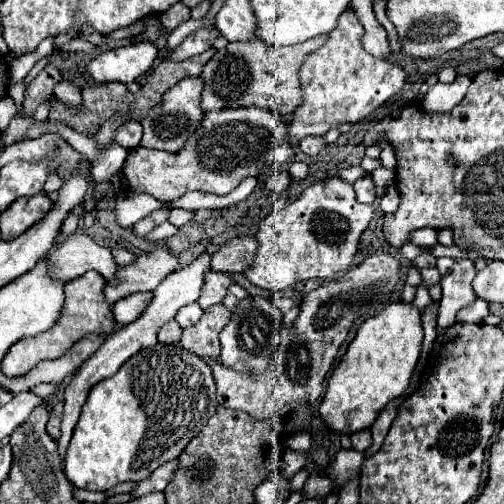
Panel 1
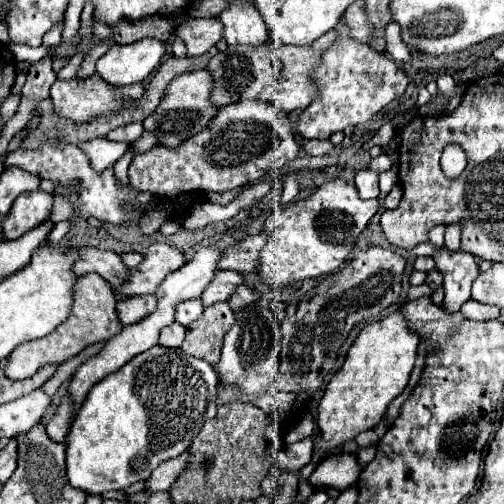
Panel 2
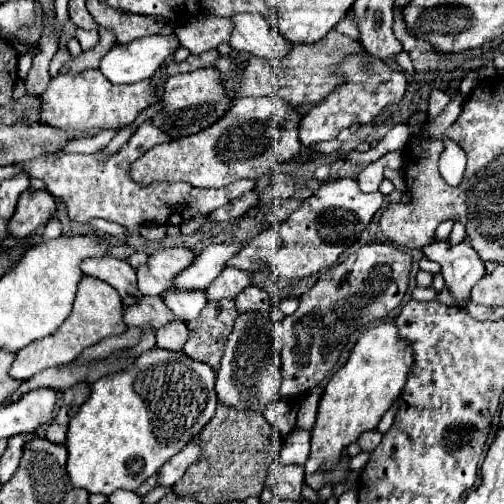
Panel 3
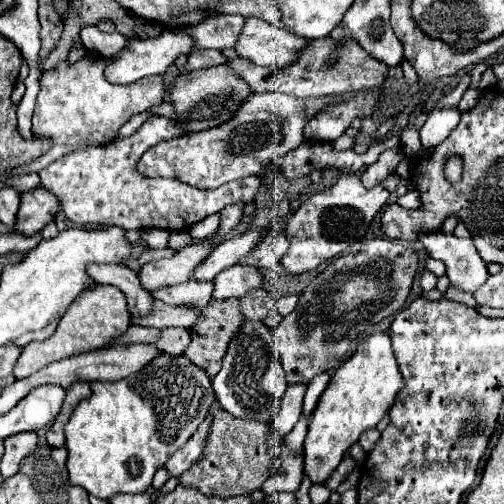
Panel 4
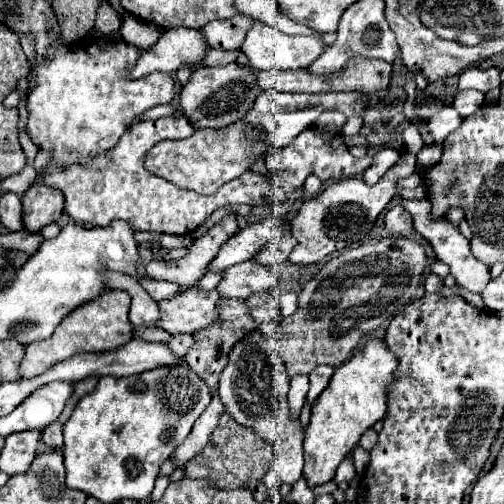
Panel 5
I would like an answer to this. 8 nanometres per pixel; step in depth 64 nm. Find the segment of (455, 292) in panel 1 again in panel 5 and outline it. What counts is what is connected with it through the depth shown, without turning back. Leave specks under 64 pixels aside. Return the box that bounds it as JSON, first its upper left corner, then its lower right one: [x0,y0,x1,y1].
[402,198,490,294]

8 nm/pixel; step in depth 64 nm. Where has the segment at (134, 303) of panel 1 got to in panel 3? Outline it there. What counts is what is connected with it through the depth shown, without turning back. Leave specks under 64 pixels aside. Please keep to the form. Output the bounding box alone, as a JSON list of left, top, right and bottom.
[124,296,174,328]

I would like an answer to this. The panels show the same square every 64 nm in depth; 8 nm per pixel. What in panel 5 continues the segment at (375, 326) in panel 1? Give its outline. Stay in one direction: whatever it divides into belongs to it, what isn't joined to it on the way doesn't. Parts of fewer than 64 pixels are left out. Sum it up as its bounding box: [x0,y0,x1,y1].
[304,338,398,486]

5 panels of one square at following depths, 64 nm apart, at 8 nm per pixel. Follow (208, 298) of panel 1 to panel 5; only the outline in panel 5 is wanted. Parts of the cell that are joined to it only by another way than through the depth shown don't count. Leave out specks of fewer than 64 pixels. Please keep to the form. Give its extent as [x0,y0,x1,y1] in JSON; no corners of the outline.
[216,260,278,300]

